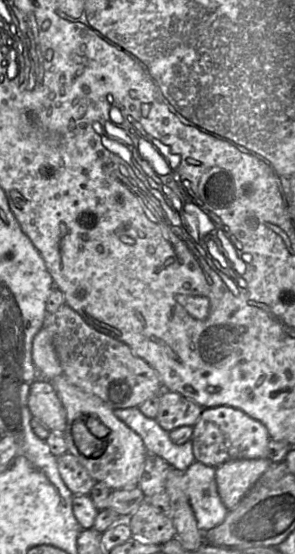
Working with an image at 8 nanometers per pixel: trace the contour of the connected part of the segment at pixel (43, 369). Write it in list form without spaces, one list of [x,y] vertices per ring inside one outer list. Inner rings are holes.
[[[44,326],[34,337],[32,360],[40,378],[51,381],[63,374],[50,332]]]

